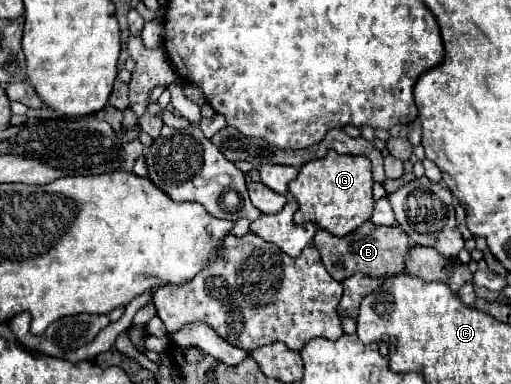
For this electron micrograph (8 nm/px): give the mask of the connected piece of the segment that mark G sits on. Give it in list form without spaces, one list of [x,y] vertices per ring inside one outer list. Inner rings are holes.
[[[328,151],[322,159],[312,159],[300,167],[300,173],[294,181],[290,181],[288,191],[296,197],[300,211],[294,215],[296,224],[312,221],[320,225],[320,229],[330,231],[336,237],[344,237],[370,219],[374,209],[372,199],[372,171],[370,159],[362,155],[340,155],[336,151]]]

